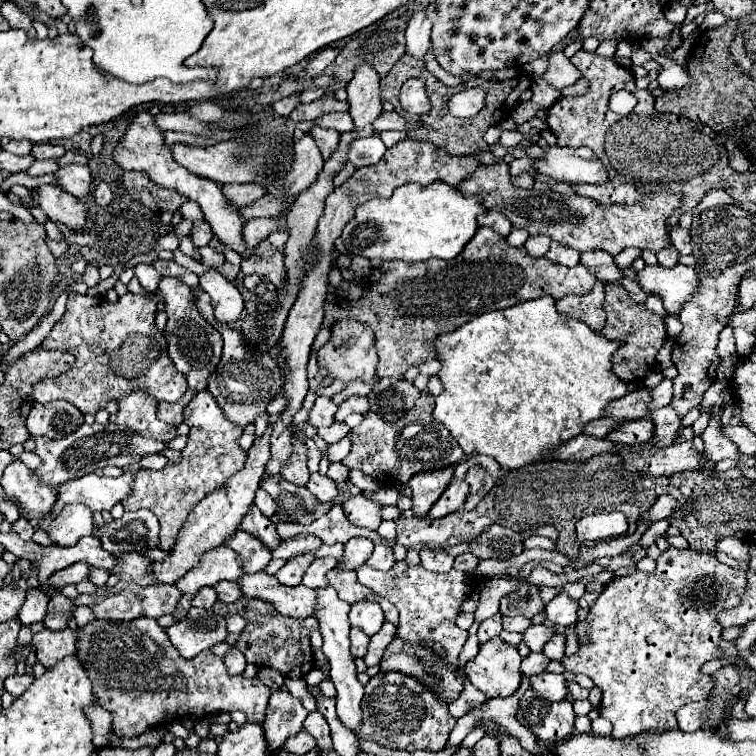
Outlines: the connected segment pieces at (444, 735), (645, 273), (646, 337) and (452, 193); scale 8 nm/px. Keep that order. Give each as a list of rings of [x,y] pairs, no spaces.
[[[377,673],[367,685],[363,695],[363,723],[359,739],[375,741],[387,749],[399,751],[441,751],[447,745],[455,719],[449,715],[447,705],[441,703],[417,679],[403,673]]]
[[[679,263],[671,269],[661,265],[645,265],[637,273],[637,283],[647,295],[659,295],[669,315],[679,315],[683,303],[697,291],[699,277],[693,267]]]
[[[609,283],[605,285],[605,301],[603,301],[603,311],[607,315],[605,327],[601,329],[601,333],[607,339],[615,339],[619,341],[619,349],[613,355],[613,371],[619,379],[623,381],[643,381],[645,375],[655,369],[657,361],[657,351],[663,347],[663,343],[669,339],[667,335],[667,327],[663,317],[655,315],[653,311],[649,311],[645,305],[637,305],[629,299],[627,291],[621,285]]]
[[[435,181],[427,187],[417,183],[403,185],[393,191],[389,199],[371,199],[357,207],[355,217],[343,229],[345,247],[367,259],[401,259],[401,261],[427,261],[431,257],[455,259],[477,231],[477,215],[485,207],[475,199],[467,199],[455,187]]]

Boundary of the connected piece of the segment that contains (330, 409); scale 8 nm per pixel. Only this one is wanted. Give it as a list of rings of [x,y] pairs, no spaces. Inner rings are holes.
[[[317,397],[311,411],[309,411],[309,425],[313,425],[315,429],[317,427],[329,427],[333,423],[333,415],[337,411],[337,405],[327,399],[327,397]]]

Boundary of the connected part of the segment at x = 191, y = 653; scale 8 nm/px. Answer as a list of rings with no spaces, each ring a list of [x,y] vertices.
[[[191,607],[183,621],[173,623],[165,631],[169,633],[173,647],[185,659],[191,659],[201,651],[211,649],[213,645],[225,641],[227,637],[225,617],[207,609],[197,609],[197,607]]]

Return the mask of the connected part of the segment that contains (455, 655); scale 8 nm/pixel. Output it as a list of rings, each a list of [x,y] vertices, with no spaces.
[[[399,561],[389,571],[377,571],[367,565],[361,565],[357,569],[357,577],[361,585],[369,587],[379,597],[385,597],[399,609],[401,617],[399,617],[397,637],[411,643],[421,643],[421,641],[441,643],[449,663],[453,665],[459,663],[459,653],[469,633],[455,625],[455,617],[459,613],[459,605],[465,601],[465,593],[469,591],[471,575],[465,575],[463,571],[455,571],[455,569],[451,569],[449,573],[433,573],[423,569],[421,565],[407,567],[403,561]]]

